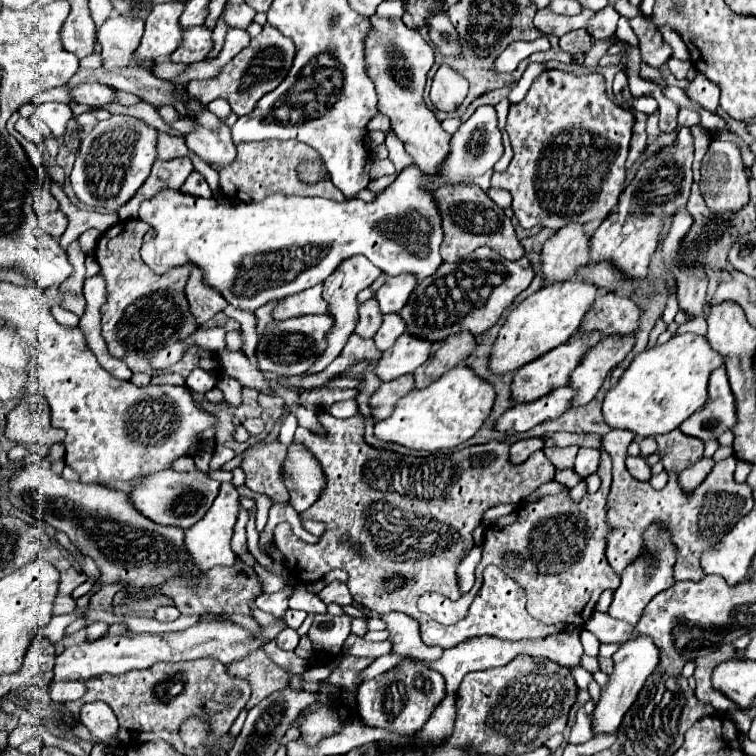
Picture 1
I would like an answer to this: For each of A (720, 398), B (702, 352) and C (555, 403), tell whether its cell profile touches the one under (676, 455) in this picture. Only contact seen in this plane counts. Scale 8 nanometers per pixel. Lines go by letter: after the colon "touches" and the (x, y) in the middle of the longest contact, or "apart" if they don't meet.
A: touches (690, 436)
B: touches (667, 432)
C: apart

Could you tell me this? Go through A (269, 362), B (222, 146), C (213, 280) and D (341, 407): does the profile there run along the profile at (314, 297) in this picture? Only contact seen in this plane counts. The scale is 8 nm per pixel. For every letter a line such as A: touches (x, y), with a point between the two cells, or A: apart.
A: touches (301, 315)
B: apart
C: touches (301, 291)
D: apart

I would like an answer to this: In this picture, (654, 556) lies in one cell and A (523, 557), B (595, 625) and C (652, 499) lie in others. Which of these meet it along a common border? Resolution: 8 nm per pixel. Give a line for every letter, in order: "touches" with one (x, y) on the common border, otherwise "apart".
A: touches (618, 584)
B: touches (620, 619)
C: touches (643, 547)

